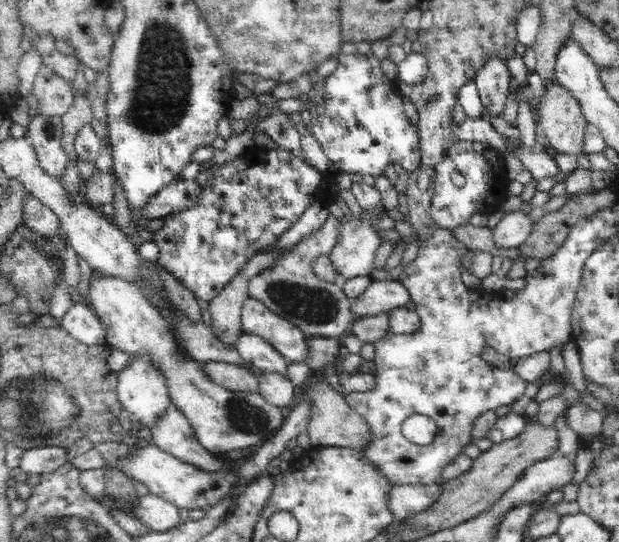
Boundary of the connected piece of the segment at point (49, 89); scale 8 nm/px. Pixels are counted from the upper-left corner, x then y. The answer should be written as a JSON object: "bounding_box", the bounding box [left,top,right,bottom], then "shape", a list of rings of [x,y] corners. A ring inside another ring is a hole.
{"bounding_box":[31,63,74,117],"shape":[[[41,63],[31,93],[39,101],[39,109],[48,117],[62,117],[74,103],[71,82],[62,79],[48,64]]]}

